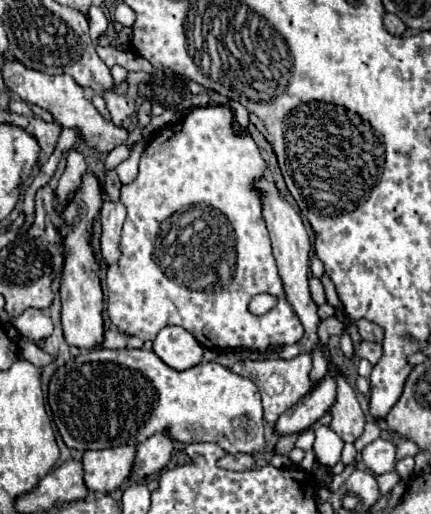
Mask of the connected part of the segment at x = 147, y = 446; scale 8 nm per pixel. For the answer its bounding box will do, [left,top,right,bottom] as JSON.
[132,433,172,481]

